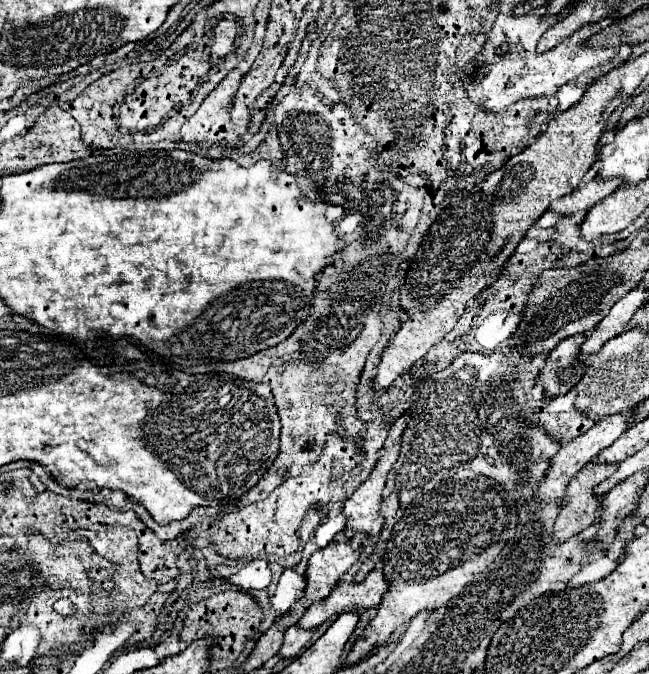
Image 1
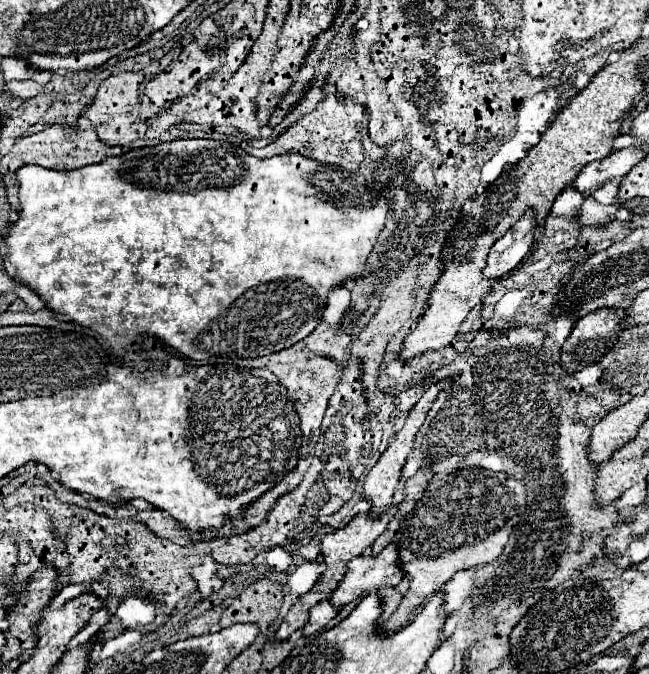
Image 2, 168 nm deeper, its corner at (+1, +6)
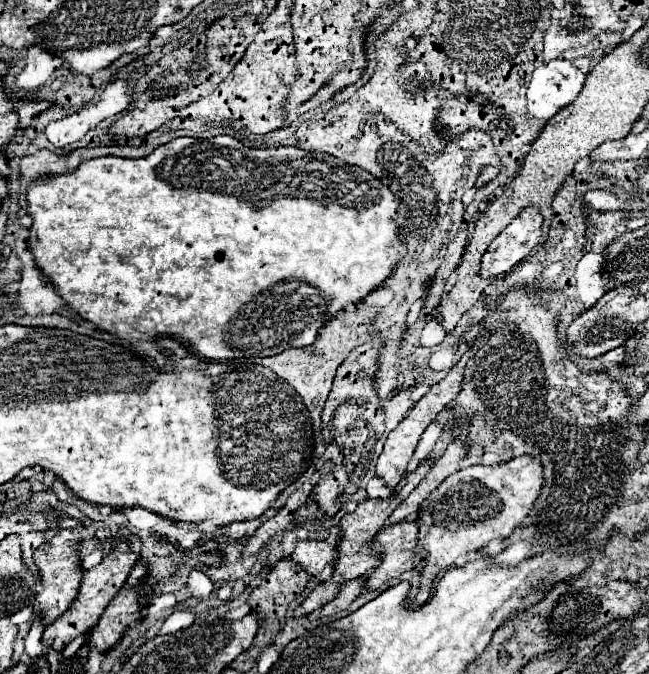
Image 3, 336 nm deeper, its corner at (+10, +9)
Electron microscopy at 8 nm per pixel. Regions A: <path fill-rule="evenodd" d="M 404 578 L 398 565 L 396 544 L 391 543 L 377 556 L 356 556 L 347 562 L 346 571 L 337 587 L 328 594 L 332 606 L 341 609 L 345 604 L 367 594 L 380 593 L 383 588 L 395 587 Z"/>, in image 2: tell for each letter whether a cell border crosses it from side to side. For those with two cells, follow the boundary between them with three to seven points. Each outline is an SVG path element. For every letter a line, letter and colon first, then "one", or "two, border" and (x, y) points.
A: one

